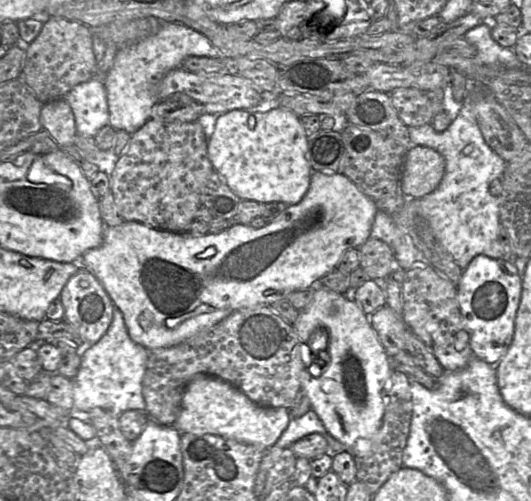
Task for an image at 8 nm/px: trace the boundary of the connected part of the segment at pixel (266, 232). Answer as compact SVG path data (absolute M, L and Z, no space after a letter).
M313 171L309 189L302 200L299 203L288 205L284 212L262 228L233 222L227 230L219 234L208 233L202 236L193 236L187 233L175 233L152 228L139 222L123 221L118 226L104 226L102 244L86 251L79 259L79 264L98 280L114 306L122 312L128 335L133 342L145 347L149 351L158 348L168 348L208 329L236 310L270 305L280 299L286 299L294 291L317 286L322 277L336 269L342 255L348 249L360 248L370 238L373 220L378 210L375 201L365 195L345 175L334 171Z

